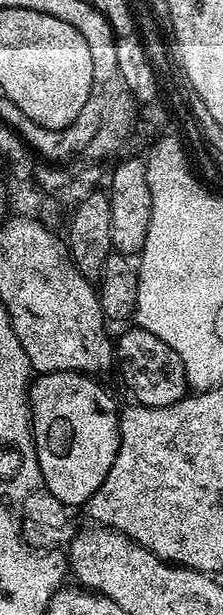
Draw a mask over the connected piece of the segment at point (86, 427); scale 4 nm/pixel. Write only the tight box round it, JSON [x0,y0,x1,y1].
[30,372,120,506]

